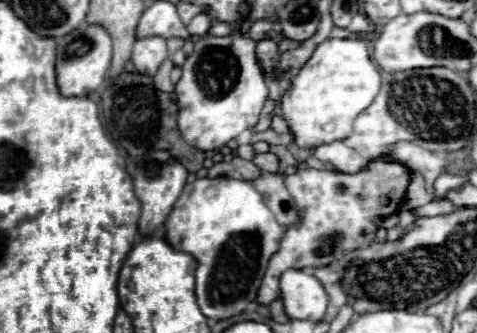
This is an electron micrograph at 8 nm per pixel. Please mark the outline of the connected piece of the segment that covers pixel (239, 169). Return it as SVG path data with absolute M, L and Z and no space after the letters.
M237 155L231 161L215 163L209 169L209 177L231 177L231 179L253 181L259 175L261 175L261 169L259 167L255 167L251 161L245 161L245 159L237 157Z

